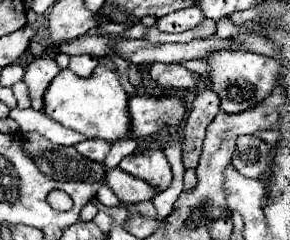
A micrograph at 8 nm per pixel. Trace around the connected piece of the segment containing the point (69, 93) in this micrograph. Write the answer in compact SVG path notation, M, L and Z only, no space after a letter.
M99 65L95 73L87 79L77 77L71 69L63 69L53 79L51 87L45 93L43 113L61 123L63 127L79 131L85 137L97 137L113 143L117 139L127 139L131 133L131 117L127 115L127 101L129 95L121 87L119 75L115 71L105 69L103 65Z

